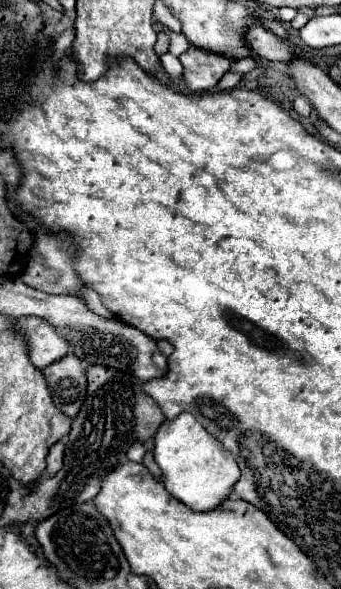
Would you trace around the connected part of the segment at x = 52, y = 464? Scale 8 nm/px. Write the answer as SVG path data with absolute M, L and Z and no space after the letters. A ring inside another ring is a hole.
M65 439L57 441L47 455L47 475L57 473L57 469L61 469L61 461L63 461L63 449L65 449Z

